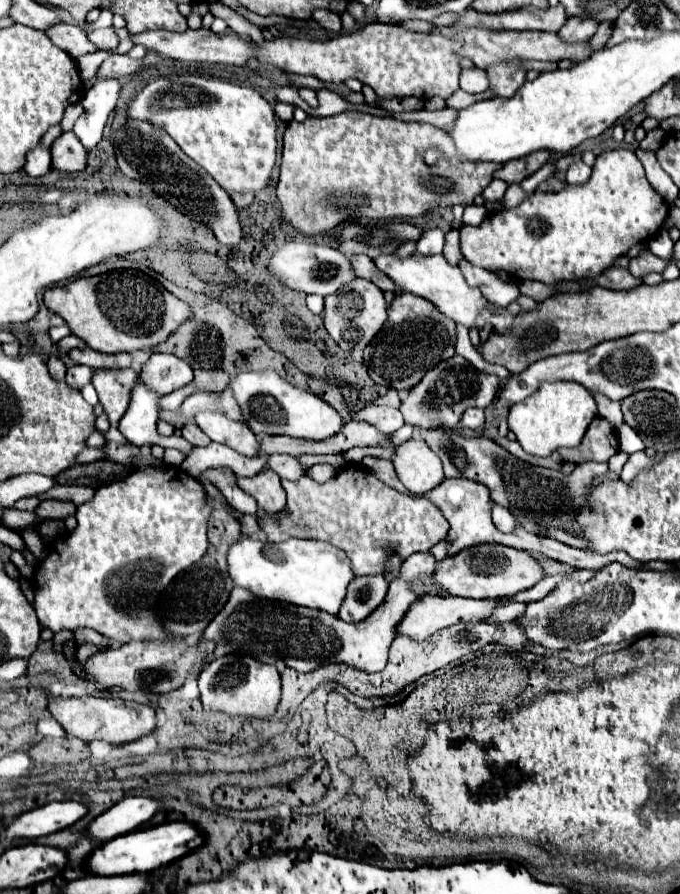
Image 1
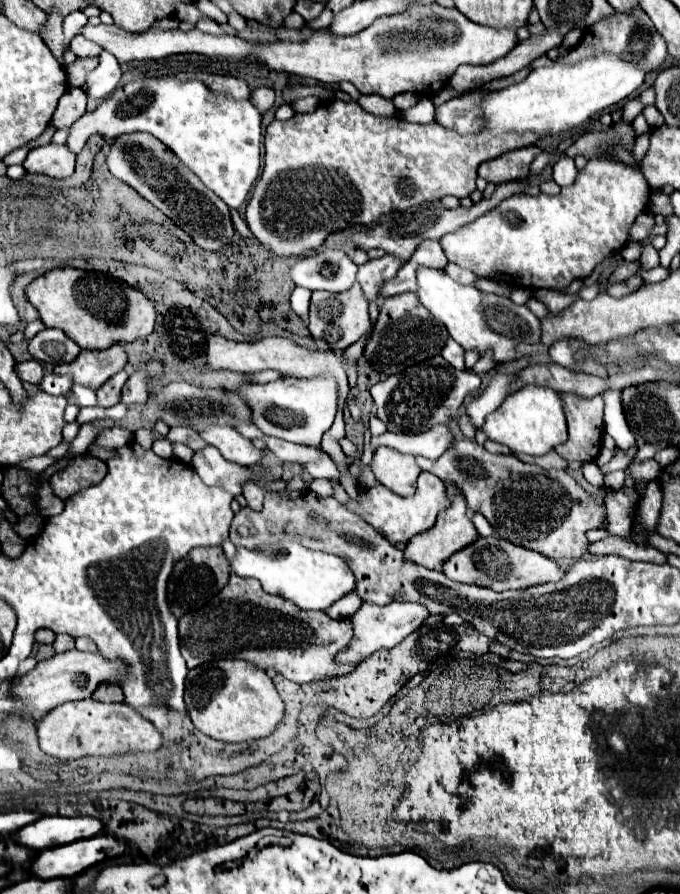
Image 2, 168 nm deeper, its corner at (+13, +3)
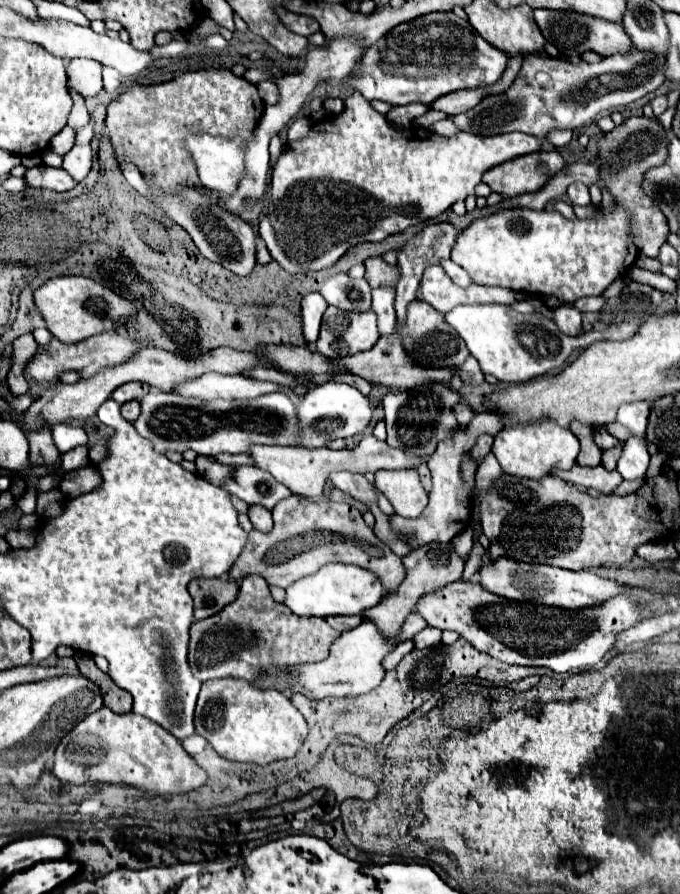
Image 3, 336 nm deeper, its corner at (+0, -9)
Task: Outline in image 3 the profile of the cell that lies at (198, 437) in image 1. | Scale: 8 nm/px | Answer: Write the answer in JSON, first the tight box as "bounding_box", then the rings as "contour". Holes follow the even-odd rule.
{"bounding_box":[221,466,291,510],"contour":[[[233,466],[229,480],[223,480],[221,486],[231,496],[237,496],[247,504],[261,504],[269,510],[273,510],[279,500],[291,496],[291,490],[279,484],[269,472],[255,466]]]}

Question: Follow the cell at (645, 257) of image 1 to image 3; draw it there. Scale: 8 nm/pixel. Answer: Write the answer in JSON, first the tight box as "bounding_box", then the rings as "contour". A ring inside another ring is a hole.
{"bounding_box":[575,296,607,312],"contour":[[[599,296],[599,298],[581,298],[575,302],[575,308],[579,308],[581,312],[601,312],[607,304],[607,298]]]}

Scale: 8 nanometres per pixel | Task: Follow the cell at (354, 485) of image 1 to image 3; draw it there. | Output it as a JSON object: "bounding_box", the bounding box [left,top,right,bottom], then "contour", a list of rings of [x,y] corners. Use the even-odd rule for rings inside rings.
{"bounding_box":[389,412,503,550],"contour":[[[483,412],[477,414],[467,428],[463,430],[461,426],[455,430],[455,436],[447,442],[441,442],[435,450],[435,454],[429,458],[427,466],[431,470],[432,490],[428,494],[429,504],[425,508],[425,512],[417,518],[403,518],[399,514],[389,516],[389,524],[395,532],[399,532],[407,544],[411,546],[411,550],[417,550],[423,544],[429,542],[451,542],[453,536],[457,536],[459,532],[463,532],[469,526],[471,520],[471,504],[469,504],[469,492],[467,488],[463,488],[461,476],[459,476],[459,464],[461,464],[461,456],[465,452],[469,452],[477,440],[477,436],[491,432],[491,436],[495,436],[495,432],[499,432],[503,428],[503,414],[501,412]]]}

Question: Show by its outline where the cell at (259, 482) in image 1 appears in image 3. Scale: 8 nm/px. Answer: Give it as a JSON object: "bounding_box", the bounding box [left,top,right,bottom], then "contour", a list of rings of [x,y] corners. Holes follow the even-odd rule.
{"bounding_box":[249,504,273,532],"contour":[[[259,504],[257,506],[249,506],[249,518],[253,522],[253,528],[257,528],[261,532],[269,532],[273,528],[271,512],[267,508],[261,508]]]}

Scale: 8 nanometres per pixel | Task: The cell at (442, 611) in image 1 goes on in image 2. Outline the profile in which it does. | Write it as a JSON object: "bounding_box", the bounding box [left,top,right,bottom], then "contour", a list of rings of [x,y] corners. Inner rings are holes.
{"bounding_box":[336,602,426,664],"contour":[[[364,602],[356,614],[350,618],[352,622],[352,630],[354,636],[350,640],[350,644],[340,650],[336,654],[336,662],[338,664],[360,664],[362,660],[366,660],[368,656],[372,656],[378,650],[390,650],[396,644],[400,644],[410,632],[414,632],[416,628],[422,626],[422,622],[426,620],[426,608],[422,608],[422,604],[412,602],[390,602],[386,606],[378,606],[378,604],[370,604]]]}

